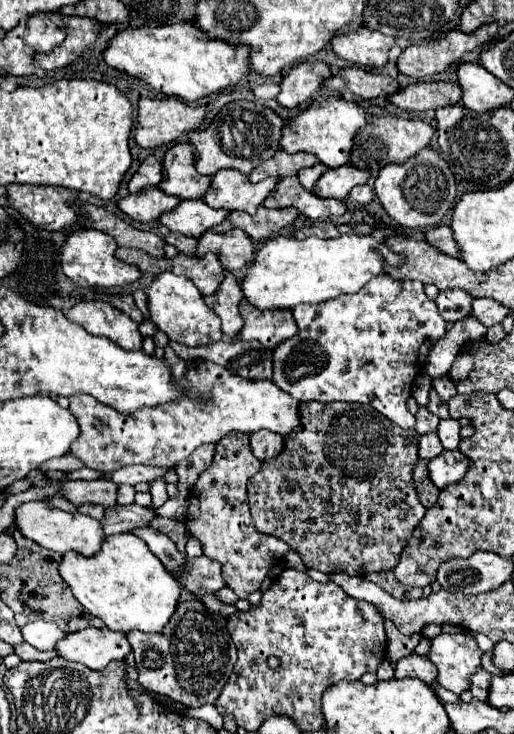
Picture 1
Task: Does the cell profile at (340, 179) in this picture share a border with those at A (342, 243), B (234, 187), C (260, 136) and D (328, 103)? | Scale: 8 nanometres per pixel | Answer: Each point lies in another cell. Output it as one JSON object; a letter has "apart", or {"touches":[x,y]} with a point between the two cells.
{"A":"apart","B":"apart","C":"apart","D":{"touches":[338,166]}}

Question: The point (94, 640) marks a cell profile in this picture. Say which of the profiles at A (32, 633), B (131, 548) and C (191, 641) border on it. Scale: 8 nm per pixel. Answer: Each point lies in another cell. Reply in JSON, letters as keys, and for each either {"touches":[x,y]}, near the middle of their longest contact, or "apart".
{"A":{"touches":[58,641]},"B":{"touches":[114,630]},"C":{"touches":[128,642]}}

